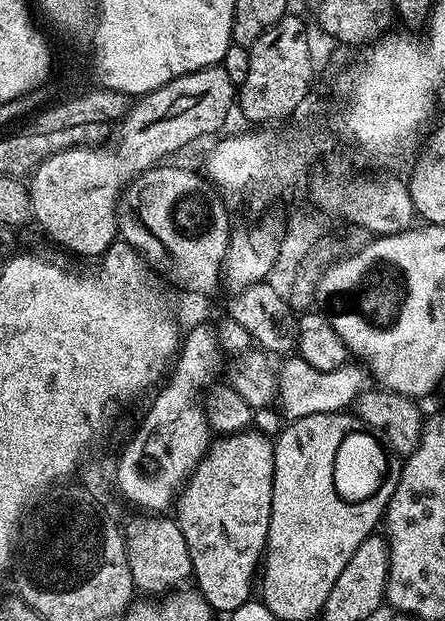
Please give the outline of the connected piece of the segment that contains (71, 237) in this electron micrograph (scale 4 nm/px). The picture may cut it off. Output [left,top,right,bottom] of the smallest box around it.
[27,65,235,259]

